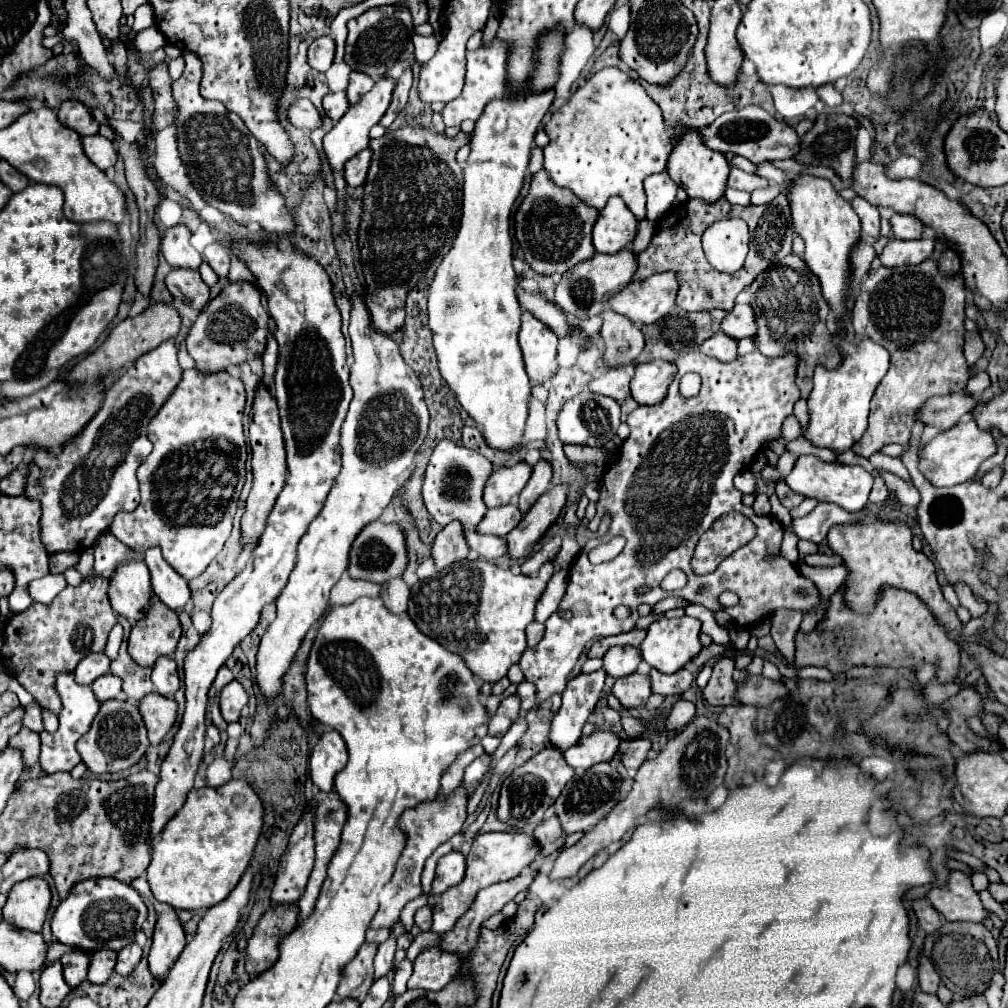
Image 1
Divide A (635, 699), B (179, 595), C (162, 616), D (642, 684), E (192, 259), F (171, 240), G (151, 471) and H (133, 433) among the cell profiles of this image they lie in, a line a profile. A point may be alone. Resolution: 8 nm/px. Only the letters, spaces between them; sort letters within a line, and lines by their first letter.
A D
B
C
E F
G
H

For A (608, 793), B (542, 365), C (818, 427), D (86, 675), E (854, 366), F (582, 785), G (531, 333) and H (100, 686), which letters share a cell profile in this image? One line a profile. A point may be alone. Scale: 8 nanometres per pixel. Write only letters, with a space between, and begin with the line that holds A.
A F
B G
C E
D
H

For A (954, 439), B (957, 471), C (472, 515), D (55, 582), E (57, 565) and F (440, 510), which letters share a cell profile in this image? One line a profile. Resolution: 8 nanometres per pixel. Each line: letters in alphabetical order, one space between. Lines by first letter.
A B
C F
D
E

